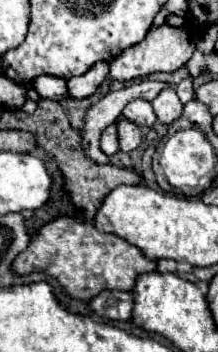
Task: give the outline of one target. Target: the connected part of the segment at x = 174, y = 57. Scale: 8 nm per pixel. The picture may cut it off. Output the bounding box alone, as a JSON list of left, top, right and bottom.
[111,23,195,81]

